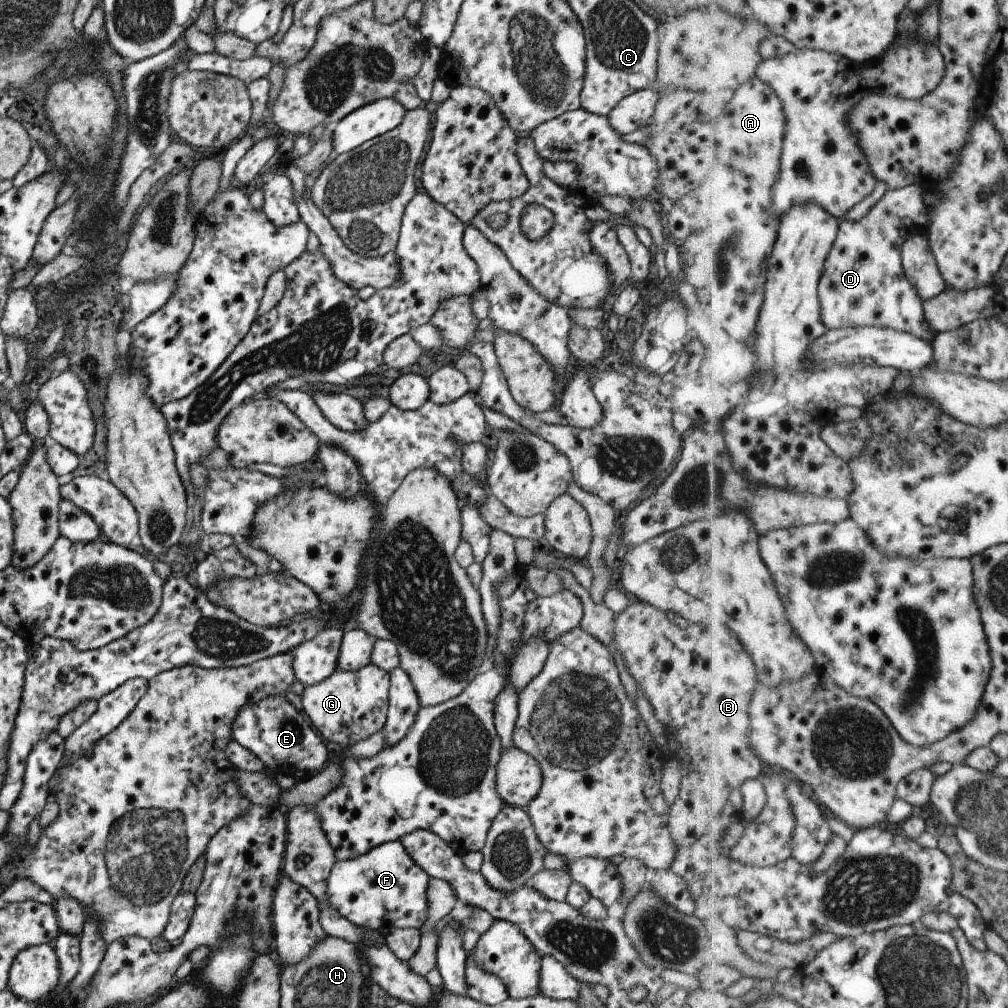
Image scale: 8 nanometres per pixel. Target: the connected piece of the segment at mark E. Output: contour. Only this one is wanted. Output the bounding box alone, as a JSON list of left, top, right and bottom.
[232,695,329,782]

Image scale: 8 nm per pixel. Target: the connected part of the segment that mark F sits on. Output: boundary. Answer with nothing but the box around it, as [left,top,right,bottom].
[328,840,430,932]

